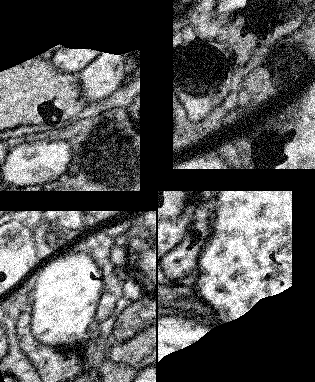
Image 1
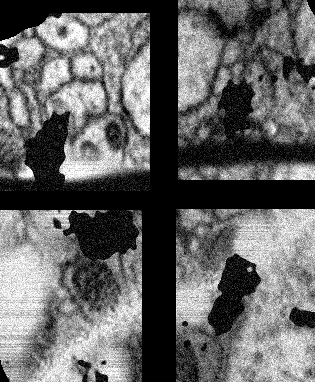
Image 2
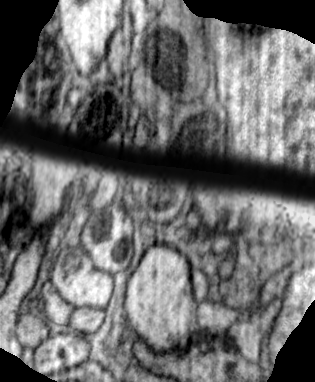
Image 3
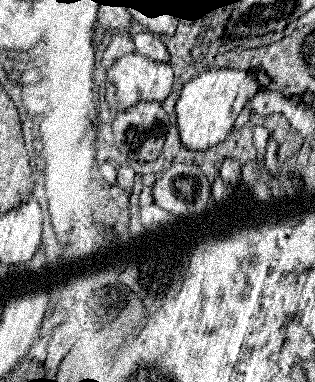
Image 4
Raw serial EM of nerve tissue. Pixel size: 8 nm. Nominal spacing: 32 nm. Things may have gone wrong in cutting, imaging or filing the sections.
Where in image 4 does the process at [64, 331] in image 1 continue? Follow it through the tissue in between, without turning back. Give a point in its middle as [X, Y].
[210, 104]

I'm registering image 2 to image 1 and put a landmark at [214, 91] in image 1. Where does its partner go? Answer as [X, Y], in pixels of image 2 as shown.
[114, 283]

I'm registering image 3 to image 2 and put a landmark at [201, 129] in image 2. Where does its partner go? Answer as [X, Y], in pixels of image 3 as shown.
[185, 227]

